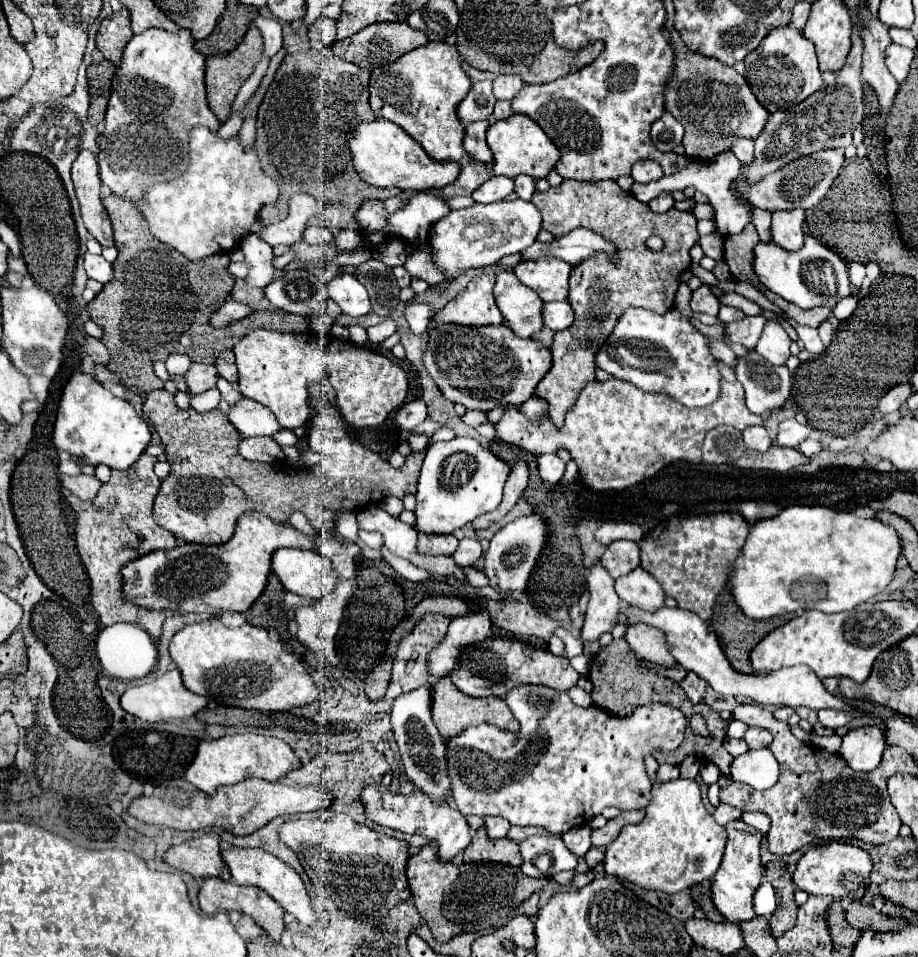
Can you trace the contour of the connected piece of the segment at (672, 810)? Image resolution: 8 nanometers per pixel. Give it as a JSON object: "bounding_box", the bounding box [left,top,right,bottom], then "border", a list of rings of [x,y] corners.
{"bounding_box":[605,755,727,893],"border":[[[648,755],[644,759],[647,775],[652,782],[651,803],[647,805],[647,815],[637,825],[625,825],[619,837],[605,851],[605,875],[615,875],[621,881],[629,881],[643,889],[663,891],[663,893],[679,893],[695,883],[711,879],[719,869],[723,859],[727,833],[719,827],[713,815],[705,809],[701,799],[701,789],[695,779],[673,779],[669,783],[657,783],[656,772],[659,764]]]}

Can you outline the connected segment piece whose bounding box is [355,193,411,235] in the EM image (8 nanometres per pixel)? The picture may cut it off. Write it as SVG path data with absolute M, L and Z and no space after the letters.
M405 193L403 197L383 199L383 201L377 201L377 199L363 201L363 207L355 215L357 221L359 221L359 225L361 225L361 233L369 235L373 231L381 231L383 225L387 223L387 217L395 209L399 209L401 205L405 205L409 199L411 199L411 193Z

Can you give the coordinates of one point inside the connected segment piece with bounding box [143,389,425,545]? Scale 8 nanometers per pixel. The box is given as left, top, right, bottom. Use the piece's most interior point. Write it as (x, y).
(210, 484)

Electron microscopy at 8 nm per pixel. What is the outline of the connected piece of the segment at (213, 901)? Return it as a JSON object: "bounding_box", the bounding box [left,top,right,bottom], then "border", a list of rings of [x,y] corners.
{"bounding_box":[199,879,283,941],"border":[[[205,879],[199,891],[199,907],[203,913],[213,915],[219,911],[239,911],[243,915],[249,915],[259,927],[263,927],[263,931],[273,939],[279,941],[281,933],[283,933],[283,909],[279,907],[279,903],[275,903],[275,899],[271,899],[265,891],[257,889],[257,887],[239,887],[235,883],[223,881],[223,879]]]}

